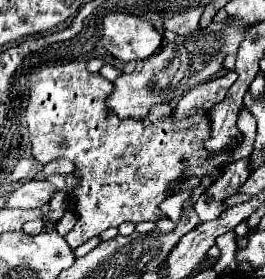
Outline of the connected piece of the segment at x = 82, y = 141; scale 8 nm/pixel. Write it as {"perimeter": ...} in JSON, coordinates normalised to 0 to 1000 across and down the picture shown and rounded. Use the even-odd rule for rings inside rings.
{"perimeter":[[[321,219],[162,240],[117,276],[109,376],[94,419],[125,513],[125,563],[147,584],[185,584],[215,563],[245,563],[291,591],[283,627],[298,627],[306,642],[306,663],[283,677],[283,763],[298,771],[298,785],[275,828],[245,842],[245,864],[268,892],[291,892],[411,814],[449,814],[464,792],[525,799],[623,778],[600,749],[608,720],[630,713],[623,670],[638,670],[638,656],[653,656],[653,642],[668,642],[683,613],[698,613],[698,570],[728,570],[728,599],[743,599],[743,620],[766,634],[826,627],[842,577],[864,570],[864,556],[834,556],[834,570],[758,570],[758,498],[774,498],[774,484],[789,477],[774,470],[774,412],[743,412],[743,427],[713,427],[713,441],[653,441],[653,419],[577,448],[540,448],[502,427],[457,434],[396,398],[396,341],[411,341],[411,326],[426,326],[426,297],[381,276],[381,262],[336,262]]]}

